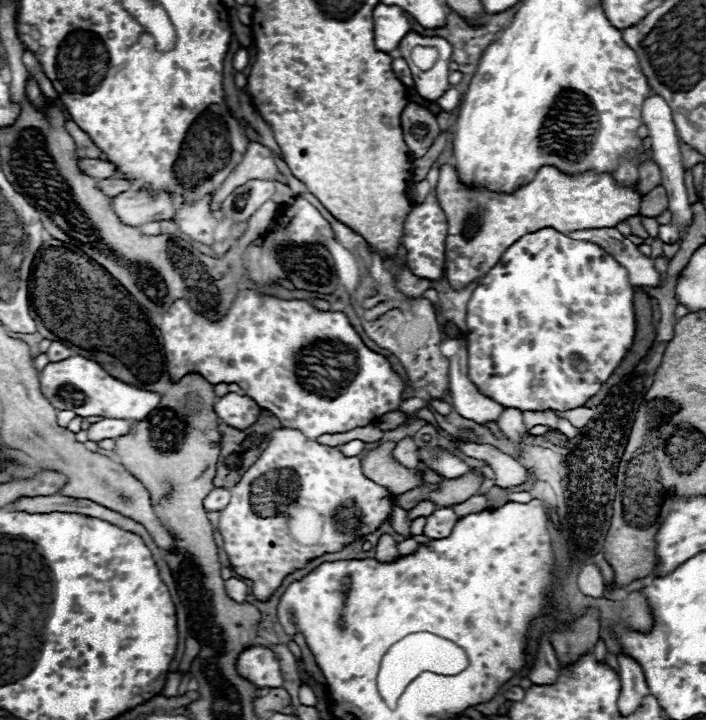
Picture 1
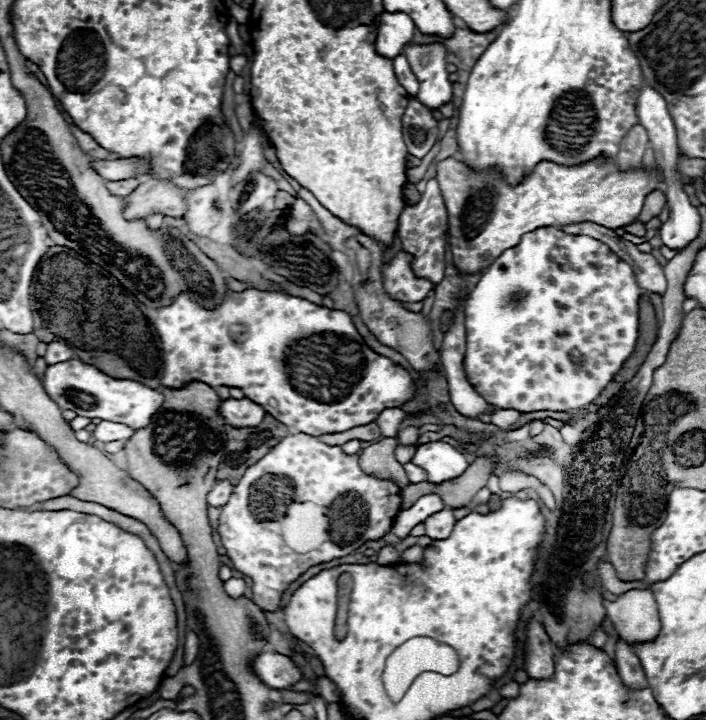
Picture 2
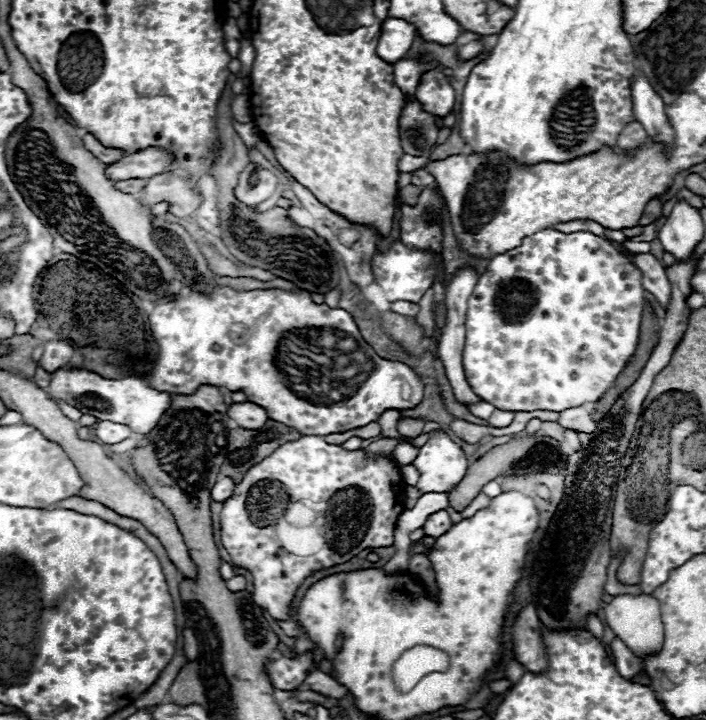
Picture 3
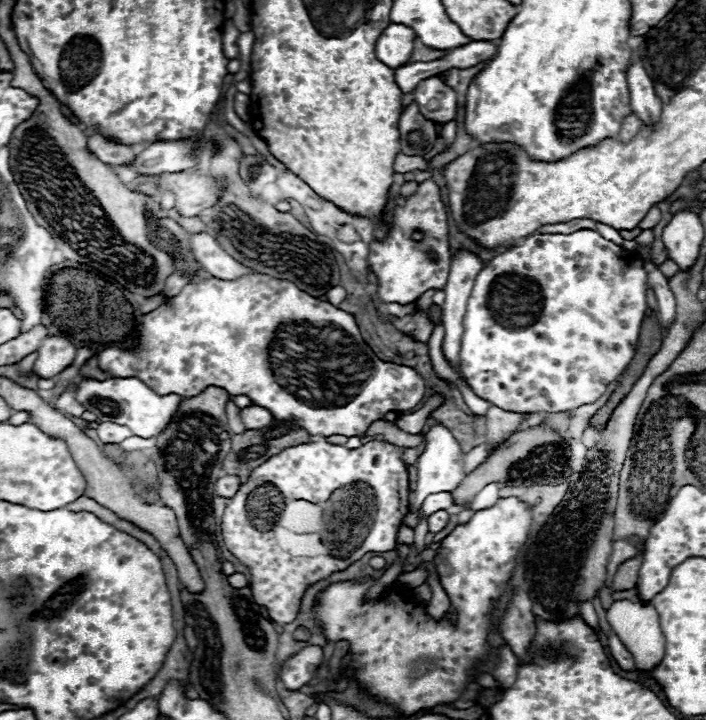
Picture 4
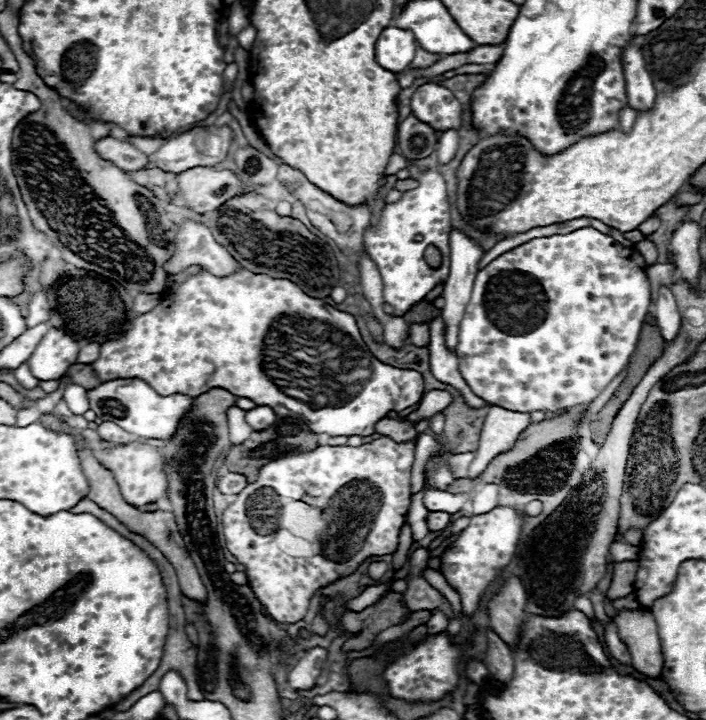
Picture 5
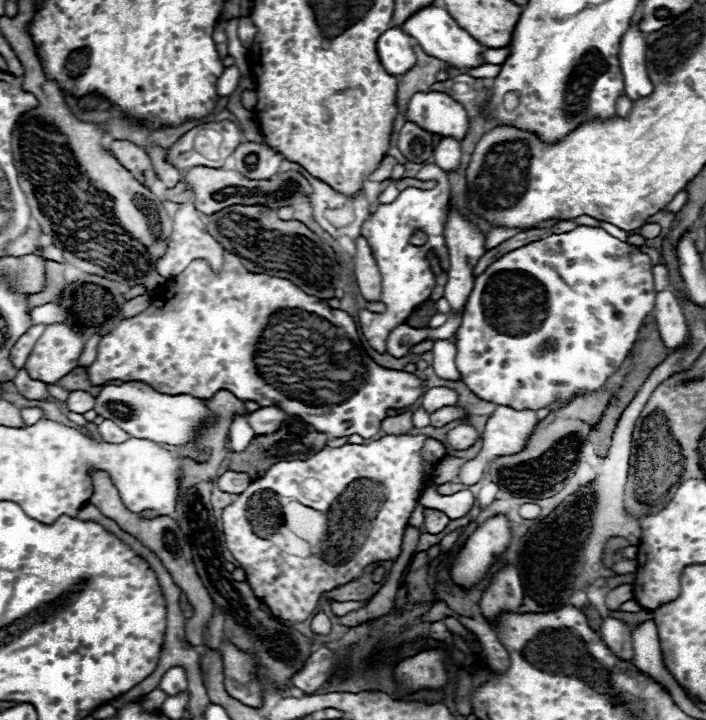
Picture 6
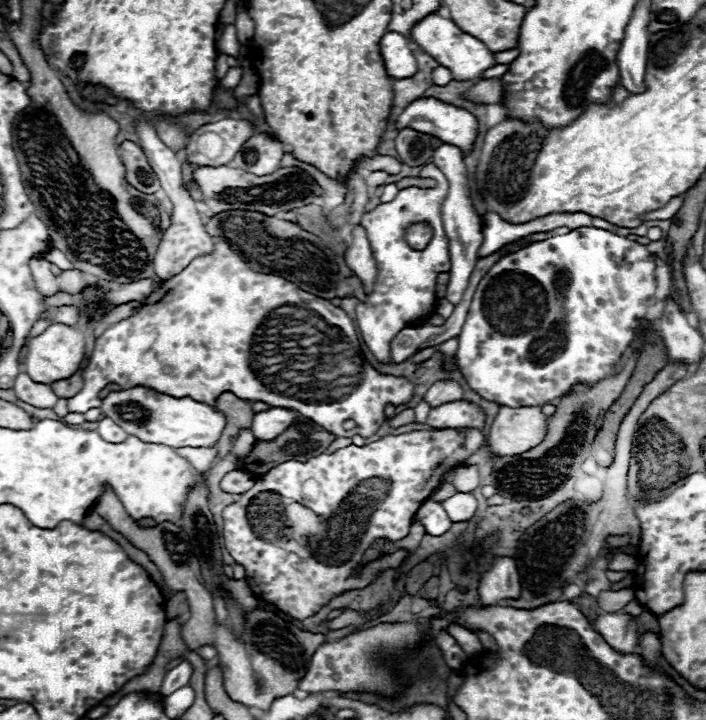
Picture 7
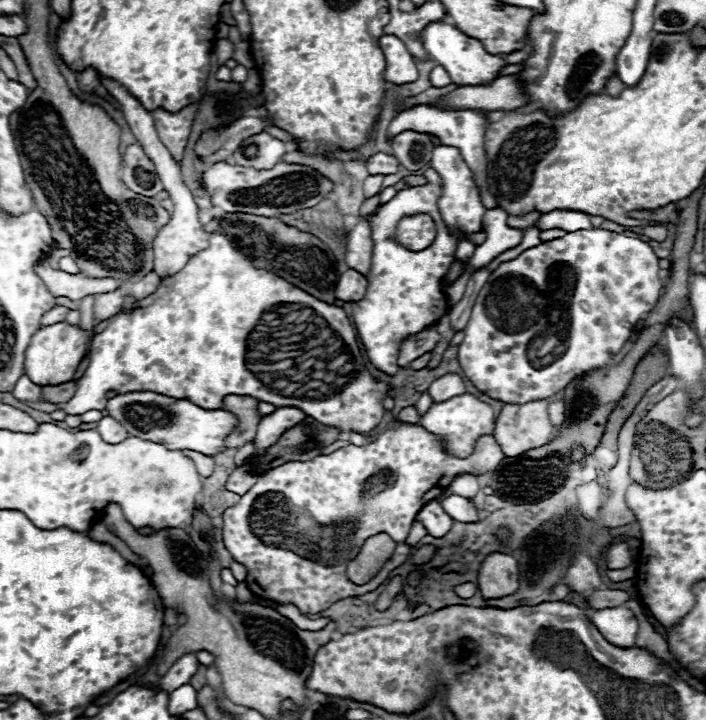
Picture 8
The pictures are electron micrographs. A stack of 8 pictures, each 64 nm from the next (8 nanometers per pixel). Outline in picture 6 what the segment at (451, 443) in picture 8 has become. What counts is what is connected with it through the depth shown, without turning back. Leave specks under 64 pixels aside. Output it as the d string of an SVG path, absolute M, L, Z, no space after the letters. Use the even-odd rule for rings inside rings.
M446 406L446 408L440 408L440 410L430 414L430 426L442 428L444 424L448 424L454 418L460 418L460 416L462 416L462 410L458 410L456 406Z

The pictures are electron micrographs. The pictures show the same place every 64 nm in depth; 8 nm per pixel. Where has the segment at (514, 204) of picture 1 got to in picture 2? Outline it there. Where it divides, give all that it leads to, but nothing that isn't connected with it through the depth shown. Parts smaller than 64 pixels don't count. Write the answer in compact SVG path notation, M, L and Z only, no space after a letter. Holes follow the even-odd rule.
M446 158L436 166L436 180L450 218L450 248L458 274L468 276L486 270L506 248L518 244L526 232L544 226L566 226L592 222L606 228L632 224L648 192L656 190L662 174L618 172L614 162L586 162L574 168L542 162L518 186L508 186L496 174L474 174L460 160Z

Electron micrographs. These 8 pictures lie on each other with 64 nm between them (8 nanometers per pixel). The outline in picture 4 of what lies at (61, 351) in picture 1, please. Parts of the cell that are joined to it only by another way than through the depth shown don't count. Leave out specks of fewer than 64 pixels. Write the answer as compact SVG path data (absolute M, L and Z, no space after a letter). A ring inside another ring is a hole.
M48 336L38 348L38 360L34 372L42 378L52 378L70 366L76 358L76 346L60 336Z

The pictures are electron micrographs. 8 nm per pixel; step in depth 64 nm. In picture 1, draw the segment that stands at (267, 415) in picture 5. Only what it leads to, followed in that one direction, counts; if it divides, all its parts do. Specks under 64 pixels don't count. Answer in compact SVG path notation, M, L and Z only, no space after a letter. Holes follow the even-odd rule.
M234 392L218 398L214 402L214 410L224 424L238 430L248 428L260 416L260 406L254 400L250 400L248 396L238 396Z

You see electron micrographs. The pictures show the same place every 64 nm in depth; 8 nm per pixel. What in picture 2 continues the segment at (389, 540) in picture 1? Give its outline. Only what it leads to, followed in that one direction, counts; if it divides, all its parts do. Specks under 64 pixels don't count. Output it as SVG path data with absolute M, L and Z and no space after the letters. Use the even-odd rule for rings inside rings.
M386 544L380 552L378 552L378 562L380 564L392 564L392 562L396 562L400 558L400 554L394 550L394 546L390 546L390 544Z

